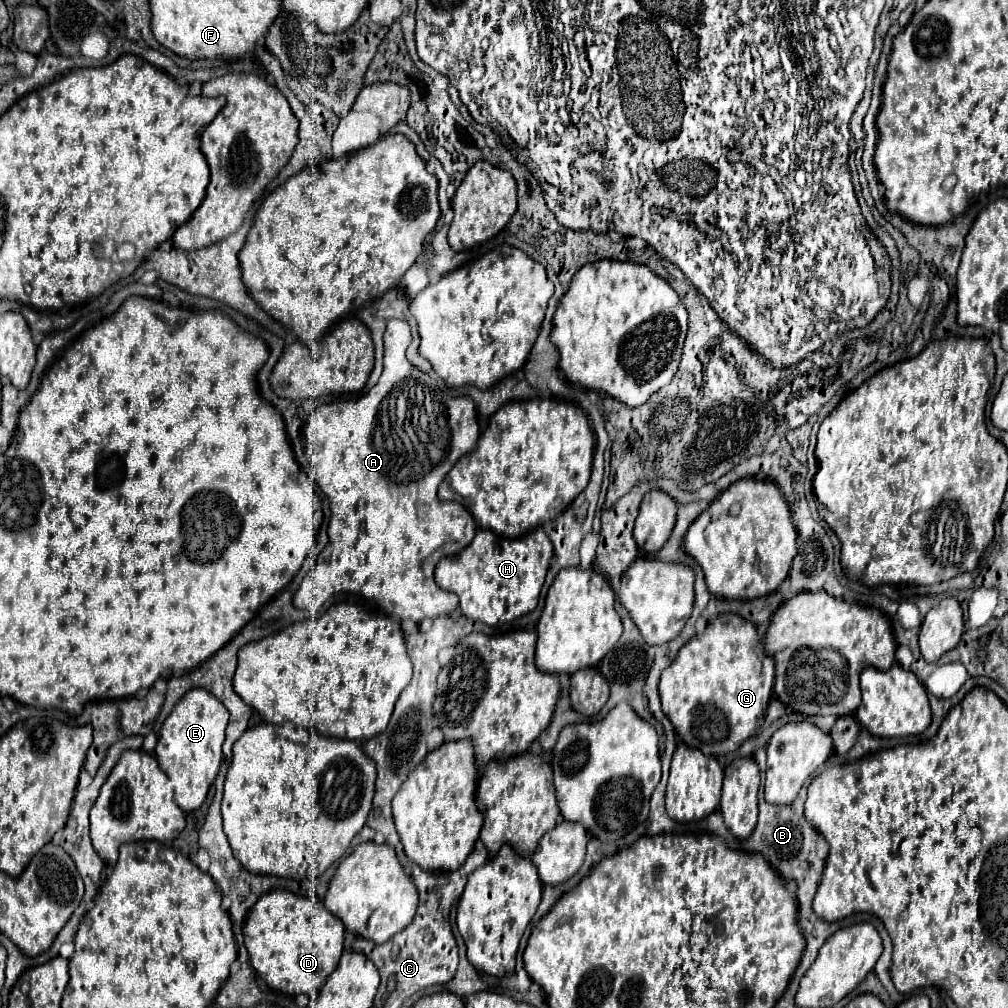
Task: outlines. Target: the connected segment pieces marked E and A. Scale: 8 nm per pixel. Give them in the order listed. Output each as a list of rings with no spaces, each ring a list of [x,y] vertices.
[[[191,689],[171,711],[159,731],[159,743],[155,747],[155,759],[165,775],[175,787],[175,801],[183,811],[193,811],[201,807],[207,797],[211,783],[223,761],[221,745],[225,739],[225,729],[229,721],[229,711],[225,705],[205,689]]]
[[[391,319],[383,341],[387,359],[377,385],[357,401],[333,401],[317,407],[307,423],[307,439],[319,447],[319,453],[310,454],[309,460],[317,471],[319,487],[331,503],[331,523],[327,529],[329,545],[317,557],[313,573],[295,591],[293,605],[319,611],[333,593],[349,591],[375,601],[387,615],[419,623],[425,617],[449,615],[459,603],[457,595],[437,587],[433,569],[441,557],[455,555],[471,543],[477,523],[459,503],[439,501],[437,487],[453,469],[453,463],[477,445],[479,425],[469,395],[447,395],[427,373],[417,371],[407,361],[405,351],[411,343],[407,321]]]

